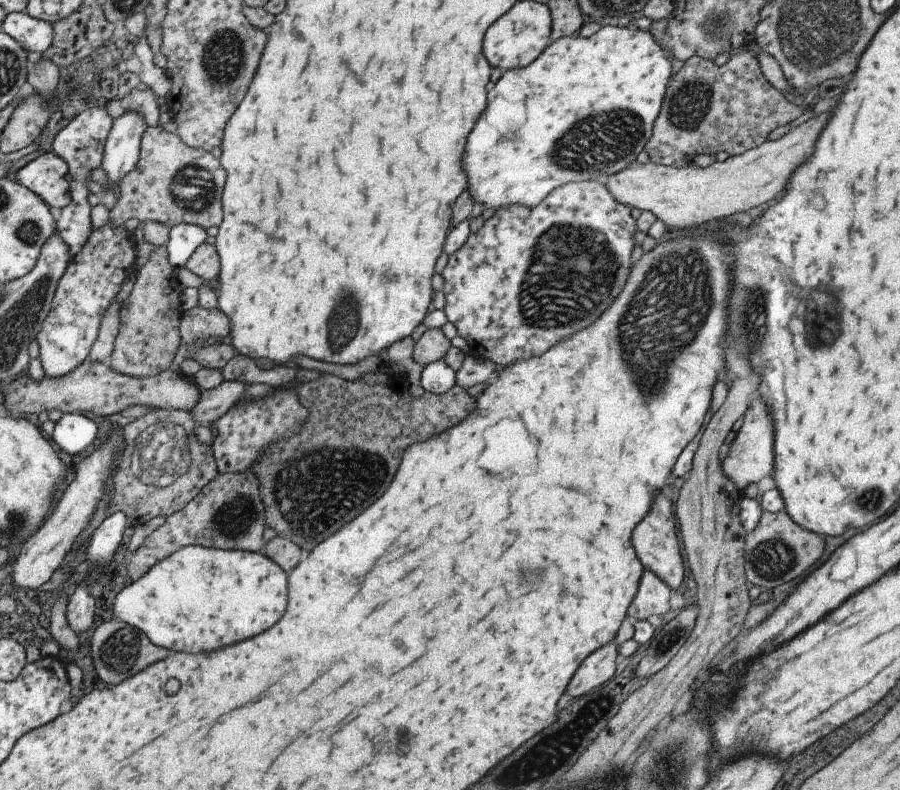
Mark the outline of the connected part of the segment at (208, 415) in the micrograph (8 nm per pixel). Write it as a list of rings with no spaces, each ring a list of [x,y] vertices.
[[[181,370],[178,374],[183,380],[197,388],[198,400],[190,412],[195,425],[201,423],[209,426],[211,422],[235,405],[243,395],[246,384],[250,385],[240,381],[223,381],[214,388],[203,389],[198,387],[193,376],[184,375]]]

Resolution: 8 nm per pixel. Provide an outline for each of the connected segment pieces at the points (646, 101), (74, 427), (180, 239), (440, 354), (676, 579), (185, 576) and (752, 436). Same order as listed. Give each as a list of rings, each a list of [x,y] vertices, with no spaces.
[[[606,25],[587,38],[580,37],[577,33],[571,36],[560,36],[557,40],[550,42],[533,62],[521,68],[505,71],[505,74],[495,82],[495,86],[487,92],[487,106],[479,120],[475,122],[471,134],[467,136],[467,146],[463,148],[463,170],[467,176],[466,191],[474,202],[479,202],[485,210],[497,210],[511,205],[521,205],[527,208],[537,206],[547,194],[558,186],[567,182],[581,182],[595,178],[605,178],[622,171],[644,150],[645,143],[652,135],[652,128],[662,100],[666,91],[667,83],[670,81],[671,64],[665,56],[661,46],[657,45],[652,36],[646,31],[637,28],[632,30],[621,27]]]
[[[63,413],[54,424],[51,440],[59,450],[73,456],[83,452],[95,438],[97,426],[81,413]]]
[[[187,223],[172,226],[168,236],[168,242],[164,246],[165,252],[169,264],[172,264],[176,270],[183,268],[183,263],[191,256],[195,248],[207,238],[204,228]]]
[[[427,329],[416,342],[411,350],[412,360],[419,366],[424,367],[433,361],[443,360],[447,349],[451,347],[441,329]]]
[[[655,492],[655,502],[651,502],[651,510],[639,522],[631,534],[633,550],[644,569],[656,574],[672,591],[680,592],[679,584],[683,578],[683,558],[679,552],[679,540],[675,535],[675,520],[673,520],[673,506],[669,499],[661,492]]]
[[[187,545],[156,562],[138,581],[123,587],[114,598],[112,613],[113,619],[141,630],[157,646],[181,652],[211,652],[271,628],[283,616],[285,602],[287,576],[263,552]]]
[[[754,396],[749,402],[748,407],[742,414],[742,424],[736,431],[734,438],[728,444],[728,452],[720,462],[721,472],[727,477],[740,491],[748,484],[756,484],[763,476],[771,475],[771,438],[773,438],[773,428],[771,420],[767,416],[768,406],[760,396]]]

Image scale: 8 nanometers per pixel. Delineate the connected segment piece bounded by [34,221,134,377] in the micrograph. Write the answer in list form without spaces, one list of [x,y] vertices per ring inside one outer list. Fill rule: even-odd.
[[[107,221],[100,227],[90,230],[87,240],[75,255],[71,257],[53,291],[48,315],[43,319],[41,328],[36,332],[35,342],[38,344],[38,359],[45,376],[58,377],[67,374],[73,367],[88,358],[95,340],[101,317],[119,292],[124,280],[130,276],[134,262],[134,243],[132,234],[123,225],[114,227]]]

